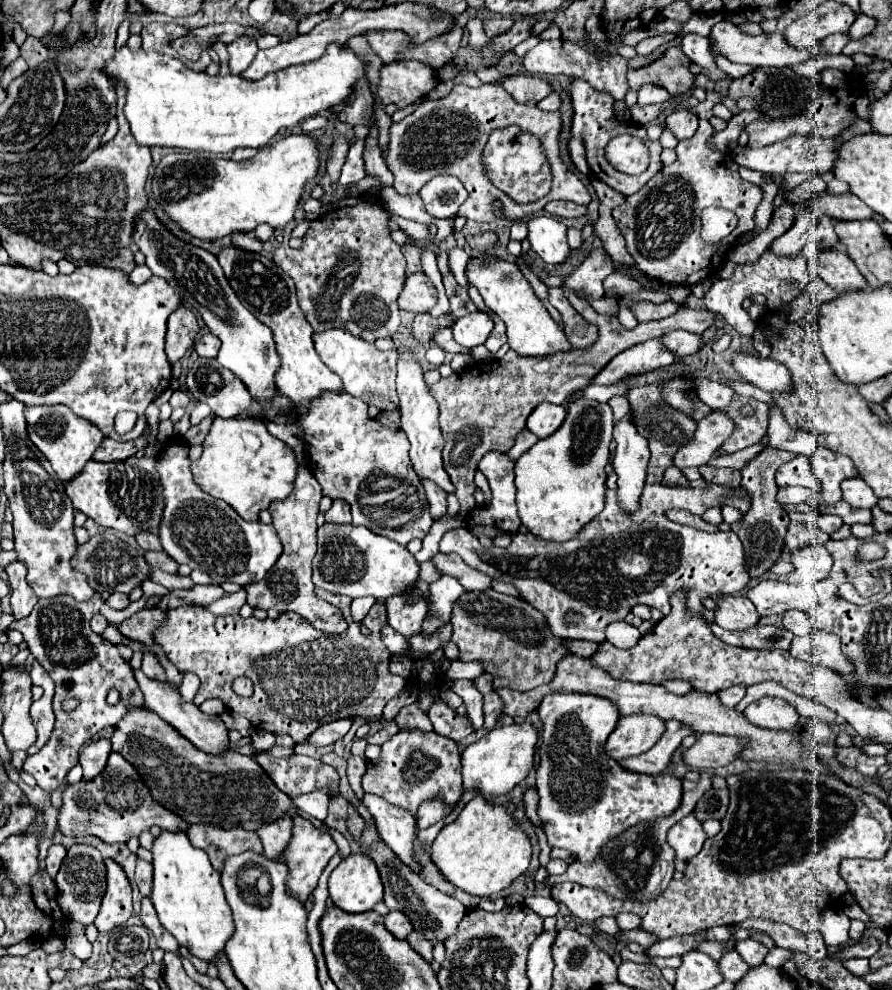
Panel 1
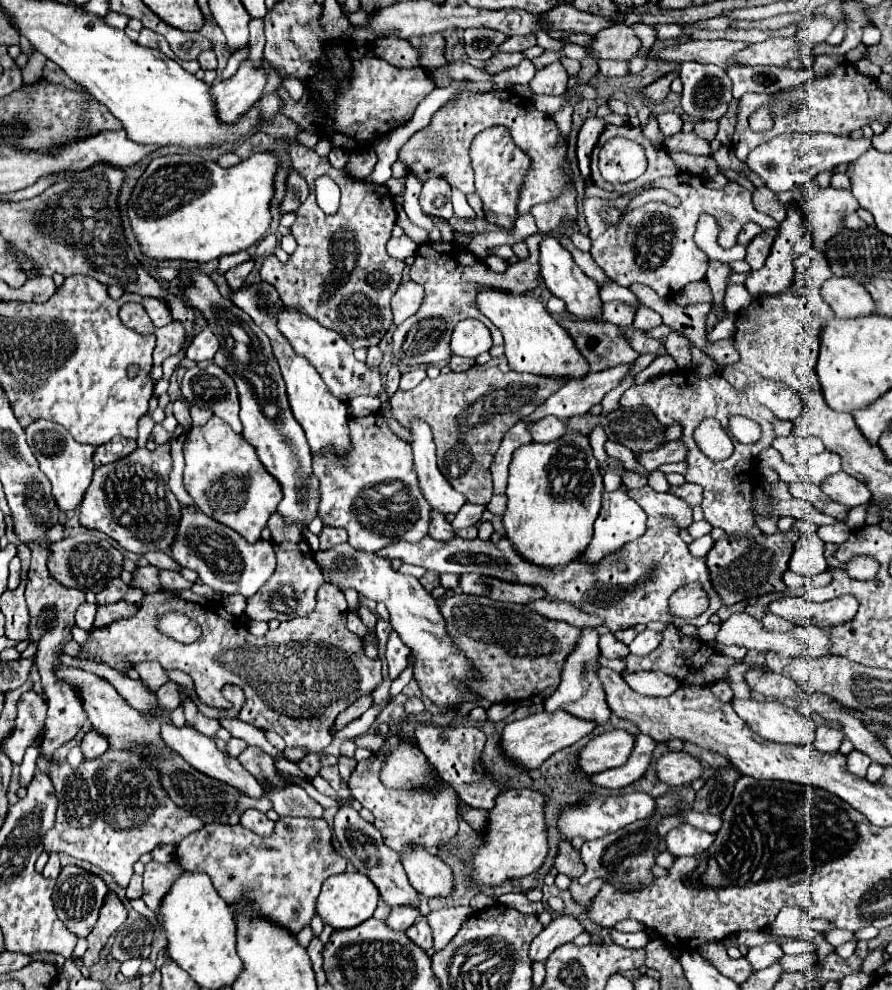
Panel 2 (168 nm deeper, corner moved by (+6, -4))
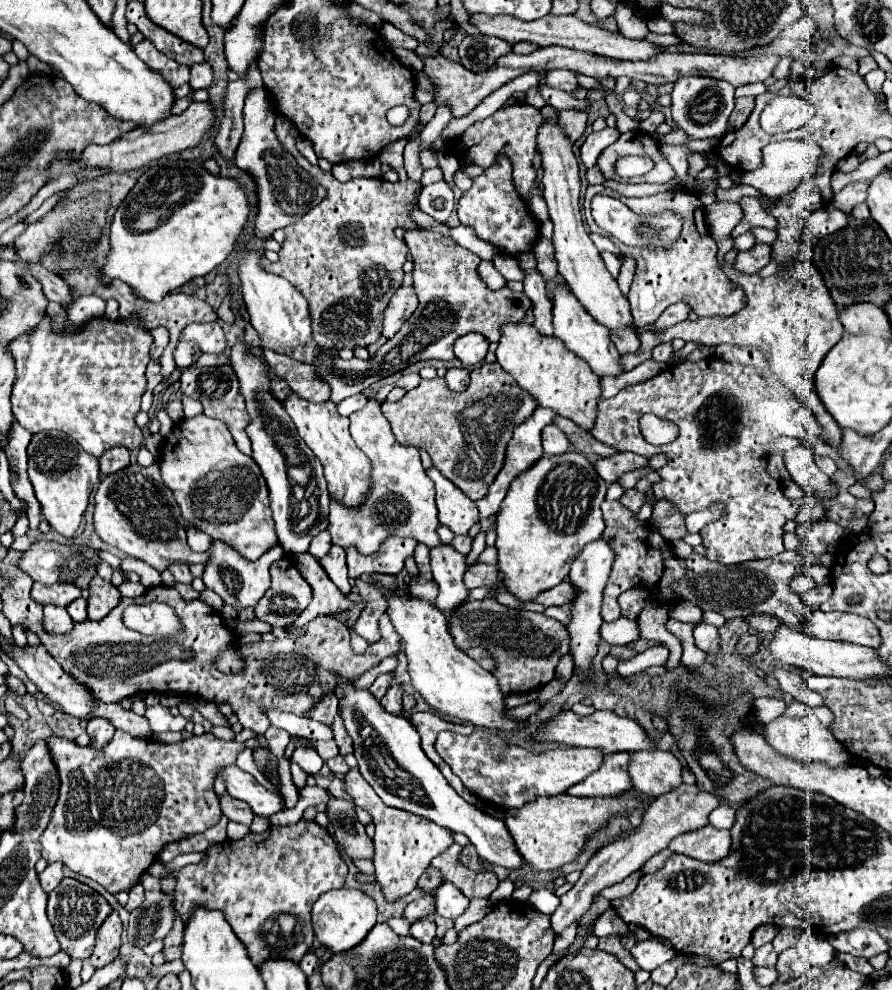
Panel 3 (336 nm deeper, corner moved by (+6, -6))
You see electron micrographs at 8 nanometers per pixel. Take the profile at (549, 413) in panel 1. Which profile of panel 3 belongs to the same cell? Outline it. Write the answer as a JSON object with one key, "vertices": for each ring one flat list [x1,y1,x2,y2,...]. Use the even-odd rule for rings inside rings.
{"vertices":[[555,424,543,428,543,450,547,456,557,456,569,450,567,436,559,428,555,428]]}

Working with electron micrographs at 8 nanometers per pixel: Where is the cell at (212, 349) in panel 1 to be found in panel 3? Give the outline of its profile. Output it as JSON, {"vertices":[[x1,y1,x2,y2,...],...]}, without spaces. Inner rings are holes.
{"vertices":[[219,322,189,324,179,336,179,344,174,352,177,367,186,368,195,364,195,350,201,354,221,354,227,346,227,338]]}

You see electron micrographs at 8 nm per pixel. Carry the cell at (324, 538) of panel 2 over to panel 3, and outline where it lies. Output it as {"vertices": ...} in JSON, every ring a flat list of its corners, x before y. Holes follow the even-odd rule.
{"vertices":[[331,546,329,554,325,558,319,560,321,566,325,568,327,576,331,578,331,582,343,592,349,594,351,586,349,586,349,578,347,578,347,568,345,568,345,550,341,546]]}

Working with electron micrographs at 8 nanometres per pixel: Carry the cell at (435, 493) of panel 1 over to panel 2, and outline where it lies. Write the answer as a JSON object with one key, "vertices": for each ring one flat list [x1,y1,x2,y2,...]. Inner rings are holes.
{"vertices":[[431,510,431,522,429,522,429,536,435,540,453,538,455,532,451,530,451,524,445,520,445,516,437,510]]}

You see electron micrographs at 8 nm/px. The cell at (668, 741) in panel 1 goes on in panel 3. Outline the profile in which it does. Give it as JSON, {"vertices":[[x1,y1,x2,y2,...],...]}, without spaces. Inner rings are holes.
{"vertices":[[609,754,605,756,601,768,591,772,579,784,573,784,567,794,571,796,617,796,629,790,629,776,625,776,625,764,631,754]]}

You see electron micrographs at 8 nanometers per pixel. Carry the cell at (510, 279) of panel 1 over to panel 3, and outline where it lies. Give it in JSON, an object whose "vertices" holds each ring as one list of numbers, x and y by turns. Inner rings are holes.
{"vertices":[[505,324,503,336,497,348,497,362,501,368,511,374,517,384,529,392,539,406,551,408,563,418,573,420,583,430,593,430,597,418,597,404,601,398,601,388,597,376,593,376,585,360,573,356,561,340,541,336,533,326,527,324]]}

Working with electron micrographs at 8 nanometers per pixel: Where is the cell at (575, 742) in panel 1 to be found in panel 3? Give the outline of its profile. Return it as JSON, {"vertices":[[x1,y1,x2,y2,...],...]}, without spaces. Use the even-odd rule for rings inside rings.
{"vertices":[[597,540,593,544,587,544,583,548,583,552,577,556,577,560,571,566,569,572,569,582,573,582,573,586,577,588,577,600,571,604,571,624,567,626,569,634,571,634,571,652,573,652,573,660,577,666,577,672,581,674,581,678,591,678,589,666,591,660,595,656,597,644,601,640,599,636,599,628,603,624,601,620,601,596,603,596,603,588,607,582,607,576,611,572,611,564,613,564,613,550,609,544,605,544,605,540]]}

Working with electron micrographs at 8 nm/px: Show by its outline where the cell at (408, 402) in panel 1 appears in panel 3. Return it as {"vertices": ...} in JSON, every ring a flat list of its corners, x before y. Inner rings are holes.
{"vertices":[[429,468,427,476,435,482,439,522,445,524,453,534,467,534,469,528,479,522,479,512,475,502,469,500,437,468]]}

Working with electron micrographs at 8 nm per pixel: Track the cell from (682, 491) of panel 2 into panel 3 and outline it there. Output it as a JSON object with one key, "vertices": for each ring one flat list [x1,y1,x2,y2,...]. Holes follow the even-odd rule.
{"vertices":[[659,500,657,504,654,504,651,520,653,520,653,526,657,528,657,532,661,532,661,536,667,542,681,540,687,534,685,516,681,516,681,512,677,512,669,500]]}

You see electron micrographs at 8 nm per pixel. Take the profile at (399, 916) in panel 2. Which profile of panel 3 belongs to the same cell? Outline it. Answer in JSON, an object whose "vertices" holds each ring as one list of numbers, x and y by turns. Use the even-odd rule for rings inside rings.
{"vertices":[[431,892,425,894,423,898,411,902,411,904,405,908,405,918,407,918,409,922,419,920,419,918,425,918,425,916,431,916,431,914,435,914,435,896,433,896]]}

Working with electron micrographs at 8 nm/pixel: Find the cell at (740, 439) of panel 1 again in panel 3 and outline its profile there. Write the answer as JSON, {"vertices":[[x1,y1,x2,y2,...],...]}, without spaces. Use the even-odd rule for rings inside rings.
{"vertices":[[709,356,697,362,683,362,665,368,655,378,649,378,645,382,627,386,619,390,613,398,599,402,597,422,591,434,615,448,617,452,635,452,639,456,645,456,647,460,655,454,663,454,667,458,667,464,659,468,661,482,653,484,653,494,657,500,669,500,681,514,691,514,695,510,707,508,711,502,723,502,727,506,727,514,721,520,715,520,701,528,703,546,707,548,705,556,711,562,721,564,741,564,749,560,763,560,771,558,785,551,783,544,784,526,787,520,793,520,797,516,799,504,795,500,789,500,775,478,767,472,767,444,773,440,773,430,769,430,767,424,759,418,755,410,755,400,751,398,769,398,771,390,765,382,765,378,759,376,757,368,743,366,737,362,725,362,721,358],[643,414,655,414,659,418,667,418,679,426,679,436,675,442,665,446,651,446,645,442,645,438,639,432,639,418]]}

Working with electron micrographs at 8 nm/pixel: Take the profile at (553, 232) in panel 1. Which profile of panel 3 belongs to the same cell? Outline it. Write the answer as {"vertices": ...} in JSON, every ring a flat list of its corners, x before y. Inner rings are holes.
{"vertices":[[557,286,555,298,553,298,553,326,555,326,555,336,563,340,565,348,569,348,575,356,583,358,591,368,597,378,605,376,619,376,623,374,623,364,619,362,619,352,613,348,613,342,609,340,609,330,601,324,597,324,589,312,579,304,579,300,569,292,565,286]]}

